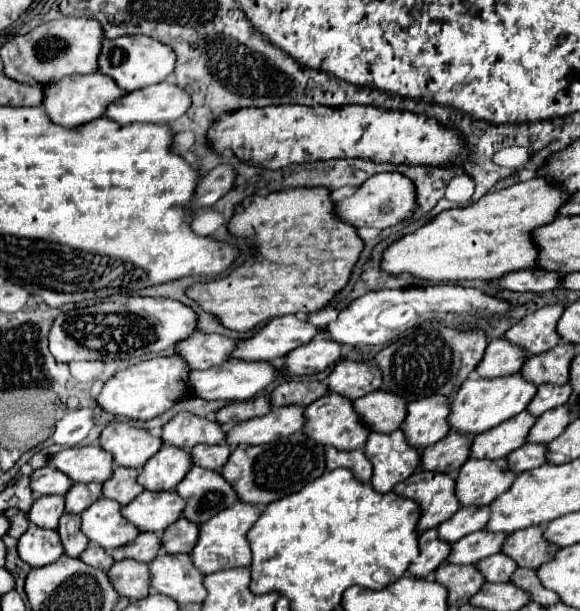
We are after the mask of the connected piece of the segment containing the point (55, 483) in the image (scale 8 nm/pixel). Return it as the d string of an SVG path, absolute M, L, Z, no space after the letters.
M46 465L32 473L30 487L36 497L38 495L66 495L66 491L70 491L72 487L72 481L68 475L64 475L56 467Z

